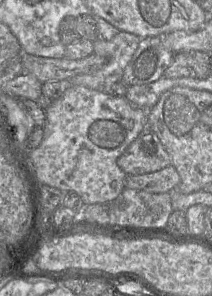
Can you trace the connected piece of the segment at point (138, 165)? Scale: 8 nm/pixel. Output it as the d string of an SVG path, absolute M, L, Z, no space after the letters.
M146 127L118 158L118 166L128 176L160 171L171 165L171 159L157 135Z

